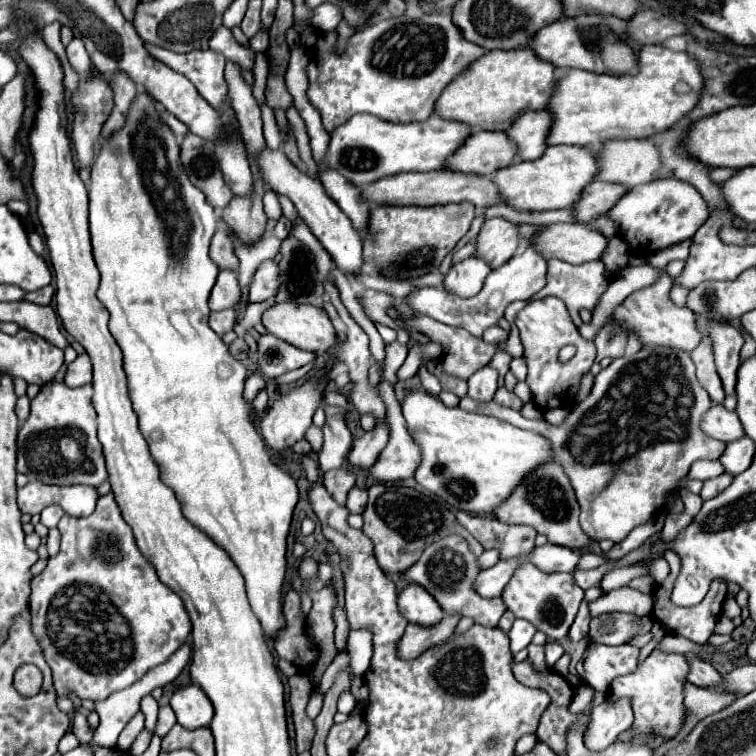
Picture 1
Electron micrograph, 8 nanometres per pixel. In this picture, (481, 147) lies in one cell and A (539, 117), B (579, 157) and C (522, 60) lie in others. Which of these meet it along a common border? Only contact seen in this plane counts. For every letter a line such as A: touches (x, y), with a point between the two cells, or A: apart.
A: touches (514, 144)
B: touches (502, 168)
C: touches (490, 130)

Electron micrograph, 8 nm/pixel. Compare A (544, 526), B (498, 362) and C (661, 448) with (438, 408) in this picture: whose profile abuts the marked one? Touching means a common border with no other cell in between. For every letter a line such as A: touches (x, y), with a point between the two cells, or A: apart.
A: touches (518, 484)
B: apart
C: touches (512, 425)

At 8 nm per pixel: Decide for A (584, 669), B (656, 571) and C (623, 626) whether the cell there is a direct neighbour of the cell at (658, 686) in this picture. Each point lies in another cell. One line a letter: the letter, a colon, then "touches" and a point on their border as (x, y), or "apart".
A: touches (620, 676)
B: apart
C: apart

